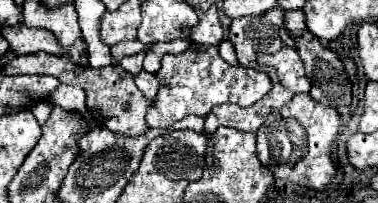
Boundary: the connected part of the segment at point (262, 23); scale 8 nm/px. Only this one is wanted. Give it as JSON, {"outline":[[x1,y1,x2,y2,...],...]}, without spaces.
{"outline":[[244,16,244,18,232,20,228,40,236,50,238,62,242,66,250,66,250,68,260,68,260,66,263,69,270,68,270,66,262,66,258,62,258,55,256,62,256,54,258,52,276,52,284,46,278,30,280,30,278,26,272,26,262,16]]}

